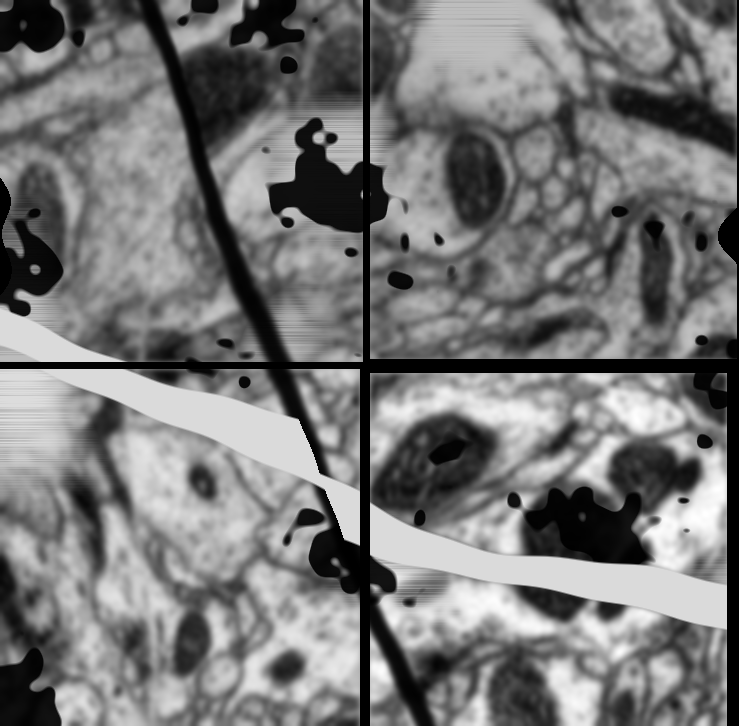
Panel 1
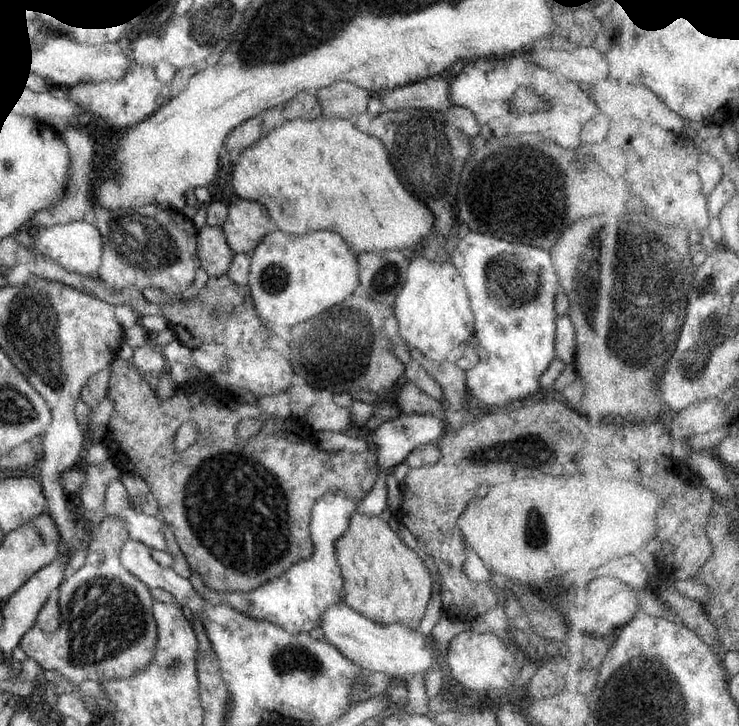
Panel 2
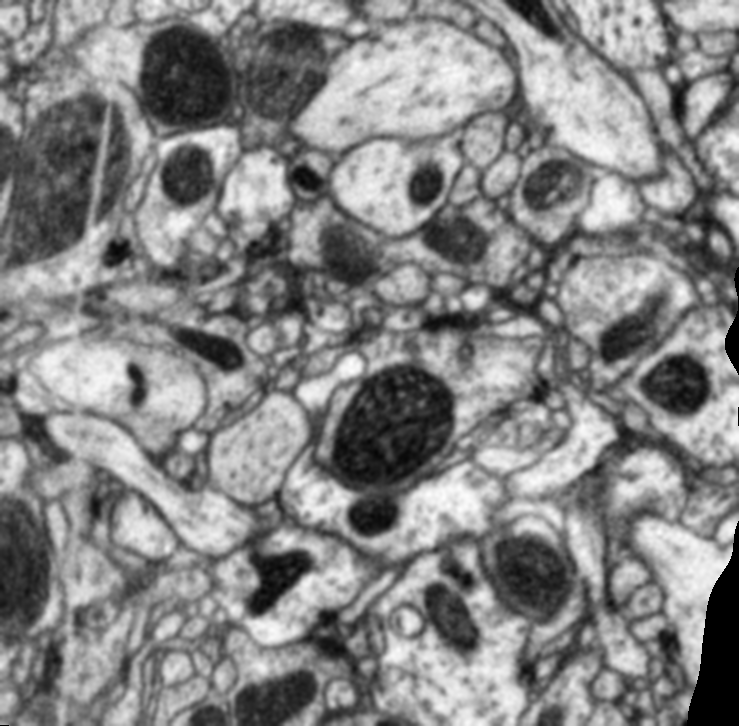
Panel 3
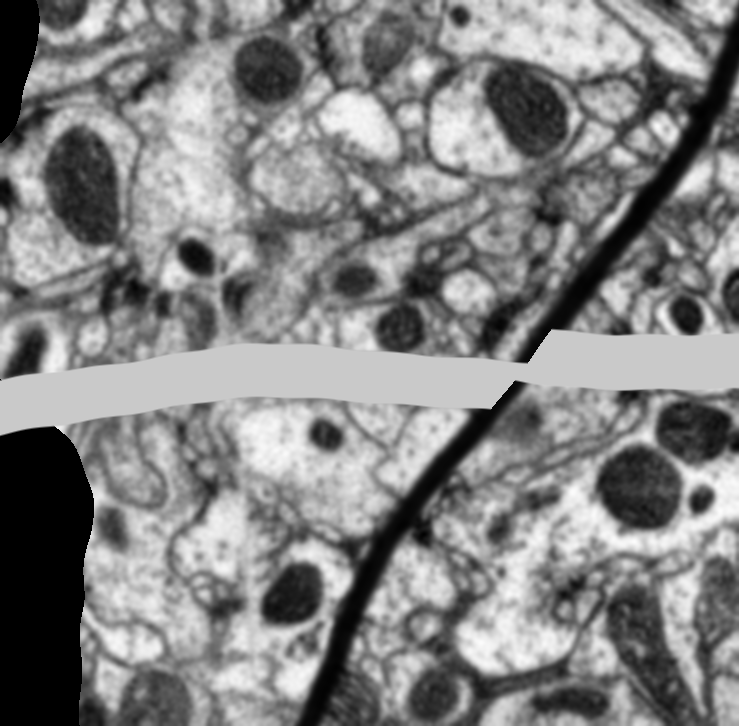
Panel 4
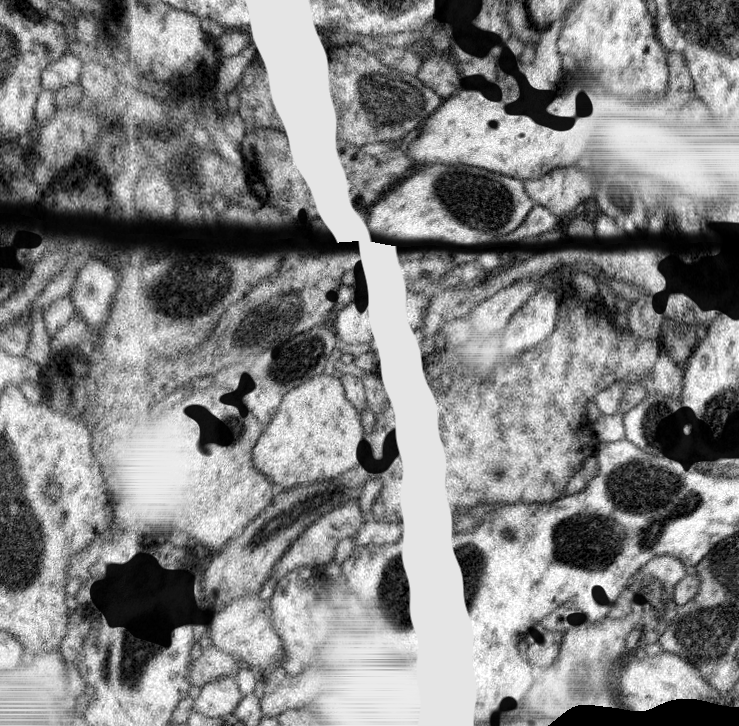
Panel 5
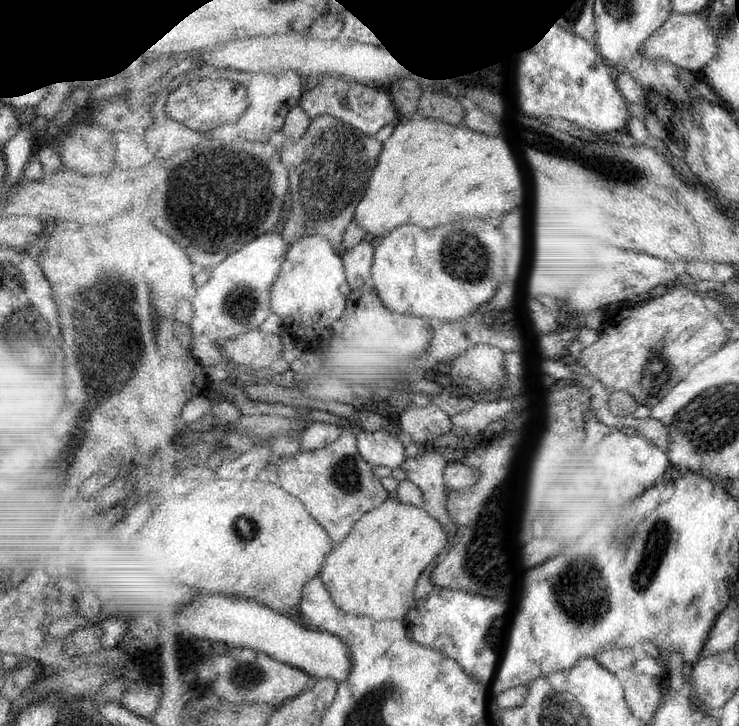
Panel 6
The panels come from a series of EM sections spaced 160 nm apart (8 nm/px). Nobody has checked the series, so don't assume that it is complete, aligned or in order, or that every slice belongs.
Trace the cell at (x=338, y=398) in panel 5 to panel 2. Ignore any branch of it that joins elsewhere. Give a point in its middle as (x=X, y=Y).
(x=382, y=580)

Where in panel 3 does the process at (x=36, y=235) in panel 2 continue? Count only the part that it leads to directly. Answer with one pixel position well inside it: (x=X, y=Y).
(x=616, y=201)

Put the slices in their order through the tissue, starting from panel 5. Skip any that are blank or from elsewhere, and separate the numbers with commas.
5, 4, 1, 6, 3, 2

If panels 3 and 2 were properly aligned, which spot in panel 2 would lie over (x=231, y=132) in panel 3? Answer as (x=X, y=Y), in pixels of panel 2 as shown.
(x=469, y=233)

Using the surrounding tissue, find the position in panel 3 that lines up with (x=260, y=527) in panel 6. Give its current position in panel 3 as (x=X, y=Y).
(x=157, y=384)

